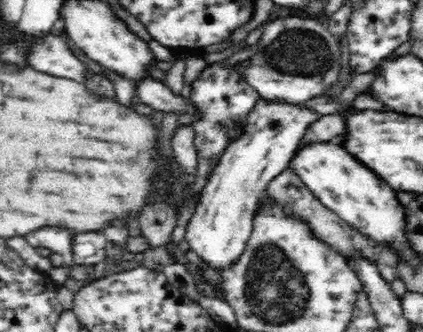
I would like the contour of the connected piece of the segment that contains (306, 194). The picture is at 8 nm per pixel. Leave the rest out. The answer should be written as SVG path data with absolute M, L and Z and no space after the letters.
M288 166L278 172L275 178L271 178L269 184L265 186L265 190L259 194L259 200L257 200L255 208L253 208L251 218L261 216L263 210L267 210L267 208L279 208L285 218L289 218L289 220L293 220L297 224L303 222L303 226L307 228L307 232L309 232L309 236L313 240L319 240L319 242L327 244L339 256L343 256L346 261L375 264L379 254L381 254L379 239L361 232L353 224L343 220L337 212L333 212L333 209L323 205L319 197L315 196L315 193Z

